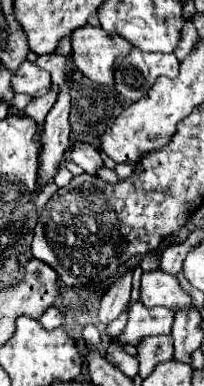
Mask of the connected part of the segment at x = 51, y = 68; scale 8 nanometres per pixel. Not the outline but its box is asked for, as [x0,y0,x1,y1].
[36,54,66,88]

